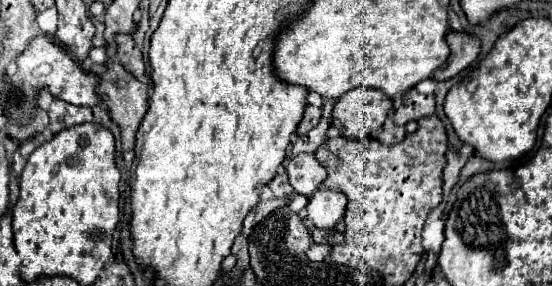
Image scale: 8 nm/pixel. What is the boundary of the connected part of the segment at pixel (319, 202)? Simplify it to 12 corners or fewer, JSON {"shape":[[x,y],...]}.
{"shape":[[318,188],[306,204],[306,218],[334,228],[344,218],[346,196]]}

